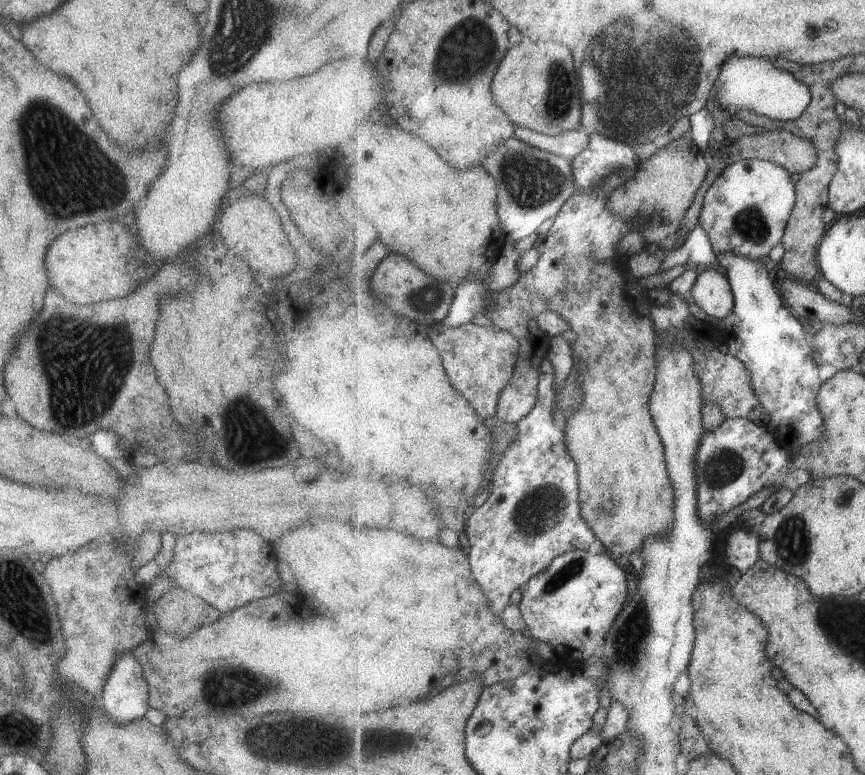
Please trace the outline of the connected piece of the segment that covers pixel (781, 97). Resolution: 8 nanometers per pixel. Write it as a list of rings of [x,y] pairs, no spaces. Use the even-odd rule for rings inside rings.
[[[737,58],[725,63],[720,78],[715,81],[713,94],[708,102],[707,108],[711,109],[712,115],[716,120],[716,129],[710,142],[710,152],[713,157],[713,165],[707,175],[706,181],[698,190],[698,196],[693,206],[687,211],[684,218],[684,229],[690,232],[697,226],[697,218],[700,218],[701,207],[704,205],[704,198],[715,179],[722,173],[728,165],[724,159],[722,148],[725,143],[729,143],[729,138],[724,129],[724,122],[738,116],[739,109],[749,109],[759,115],[767,115],[772,119],[790,121],[799,118],[805,110],[809,108],[812,101],[812,94],[807,85],[799,80],[793,73],[779,69],[775,66],[771,58]]]

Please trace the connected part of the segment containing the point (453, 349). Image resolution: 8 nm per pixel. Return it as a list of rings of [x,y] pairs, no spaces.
[[[472,323],[447,327],[437,334],[431,332],[431,338],[440,350],[452,385],[470,400],[481,418],[496,414],[501,391],[516,367],[520,340],[513,333],[495,326],[482,327]]]

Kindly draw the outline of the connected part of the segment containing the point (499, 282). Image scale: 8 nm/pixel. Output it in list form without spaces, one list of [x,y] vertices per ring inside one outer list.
[[[505,243],[494,265],[493,276],[488,286],[492,293],[513,286],[521,278],[519,260],[522,253],[517,244]]]

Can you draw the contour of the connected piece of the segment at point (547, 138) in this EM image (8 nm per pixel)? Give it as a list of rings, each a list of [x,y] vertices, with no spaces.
[[[516,127],[514,136],[527,144],[570,160],[580,155],[590,143],[589,132],[585,129],[547,135],[525,127]]]

